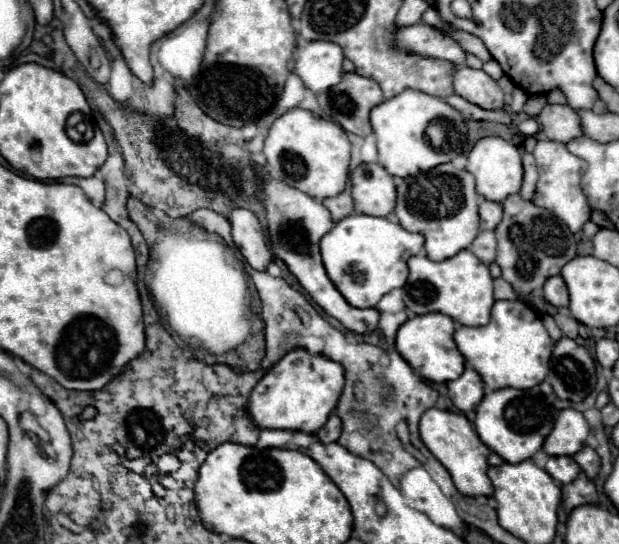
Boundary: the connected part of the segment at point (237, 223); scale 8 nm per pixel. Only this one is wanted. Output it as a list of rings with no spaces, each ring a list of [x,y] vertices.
[[[236,208],[230,214],[230,224],[232,224],[232,238],[246,262],[254,268],[264,272],[268,264],[272,262],[270,248],[266,246],[264,238],[264,228],[258,222],[258,218],[244,208]]]

